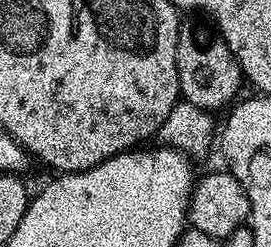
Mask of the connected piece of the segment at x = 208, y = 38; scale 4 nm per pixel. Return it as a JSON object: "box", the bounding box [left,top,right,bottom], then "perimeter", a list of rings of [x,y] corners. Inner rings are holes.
{"box":[176,20,244,110],"perimeter":[[[183,20],[179,24],[176,39],[178,91],[183,102],[194,104],[200,109],[225,110],[239,96],[238,88],[244,85],[242,68],[236,55],[232,55],[226,40],[217,32],[207,29],[194,21]]]}

